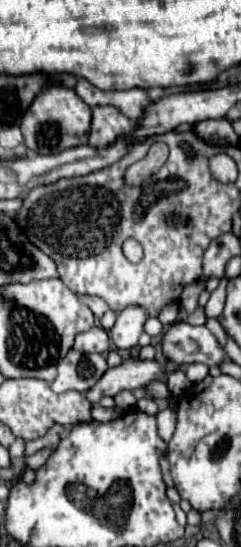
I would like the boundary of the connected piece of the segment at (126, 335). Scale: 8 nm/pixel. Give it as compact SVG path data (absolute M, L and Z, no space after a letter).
M127 306L117 314L117 322L109 332L111 342L121 350L129 350L137 346L137 340L143 334L143 326L147 318L149 312L143 306Z

